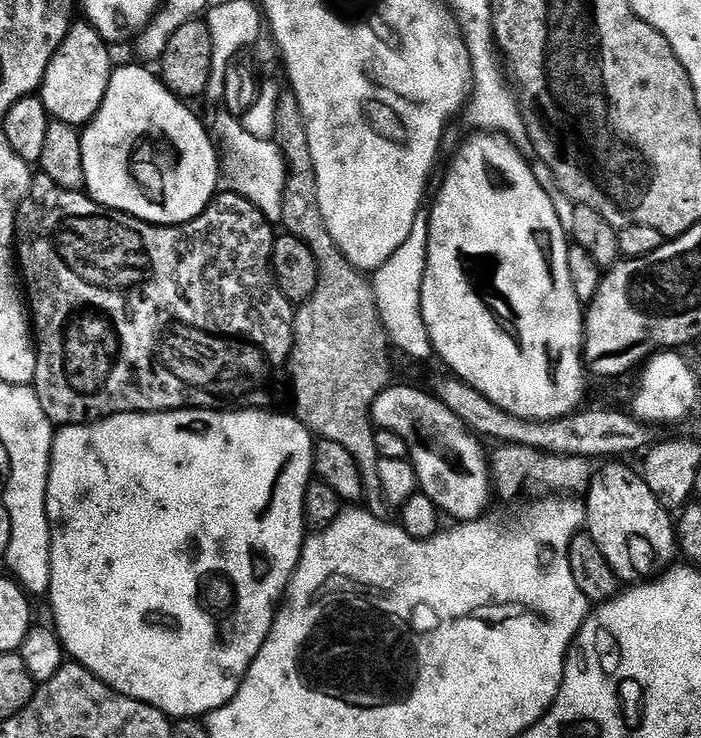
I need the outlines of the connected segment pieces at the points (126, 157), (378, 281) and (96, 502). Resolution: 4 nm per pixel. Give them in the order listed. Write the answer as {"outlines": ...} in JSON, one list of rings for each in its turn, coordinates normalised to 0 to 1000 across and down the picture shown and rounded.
{"outlines":[[[[183,87],[178,92],[161,91],[157,117],[151,117],[151,130],[146,133],[143,148],[137,159],[127,165],[117,179],[117,230],[120,232],[120,255],[124,264],[140,272],[146,279],[178,287],[191,295],[207,298],[215,304],[268,304],[272,298],[285,293],[302,275],[315,253],[315,251],[312,252],[314,217],[308,213],[308,203],[302,198],[301,187],[297,186],[278,154],[262,141],[267,140],[258,131],[250,130],[218,93],[215,98],[214,93],[198,92],[194,87]]],[[[601,290],[593,294],[579,328],[545,355],[545,360],[529,370],[531,392],[539,415],[542,435],[553,454],[558,470],[565,472],[576,482],[588,488],[618,486],[616,465],[608,447],[608,436],[602,431],[602,382],[608,371],[608,350],[611,348],[611,295]]],[[[257,553],[252,558],[181,558],[167,564],[154,564],[140,569],[136,575],[100,575],[87,579],[78,587],[74,599],[74,619],[70,623],[70,648],[66,653],[66,696],[70,705],[70,718],[74,721],[74,738],[71,740],[71,791],[66,806],[67,816],[74,817],[73,844],[86,862],[93,885],[107,898],[114,900],[128,913],[134,913],[151,930],[161,932],[168,940],[180,946],[191,946],[197,951],[208,951],[233,965],[241,973],[291,973],[297,966],[322,957],[340,940],[350,913],[357,908],[368,881],[379,870],[394,841],[397,820],[407,812],[411,790],[417,787],[419,772],[428,760],[428,748],[434,743],[437,717],[434,714],[434,671],[439,652],[447,649],[445,608],[448,592],[429,569],[421,562],[392,564],[388,556],[310,556],[307,553]]]]}

